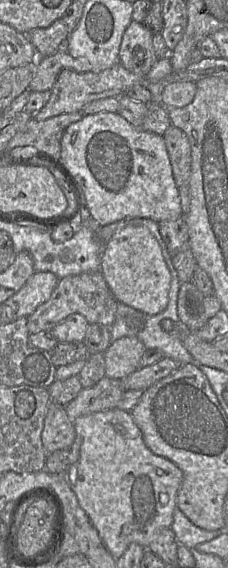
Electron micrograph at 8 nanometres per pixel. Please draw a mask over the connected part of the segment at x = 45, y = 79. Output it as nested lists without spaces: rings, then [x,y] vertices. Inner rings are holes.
[[[58,51],[49,56],[37,58],[35,62],[35,73],[28,90],[30,92],[51,91],[62,70],[85,73],[92,71],[92,66],[85,59],[73,58],[68,53]]]

